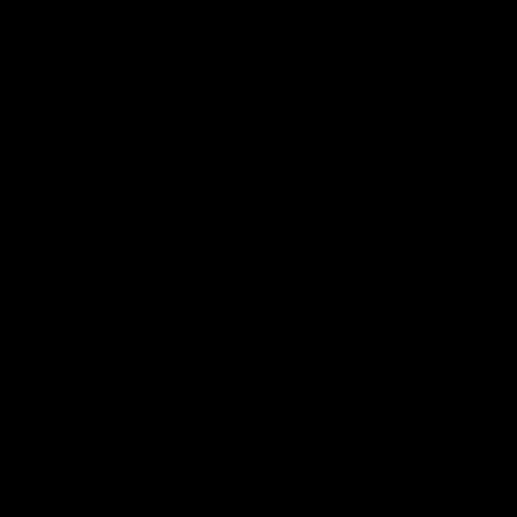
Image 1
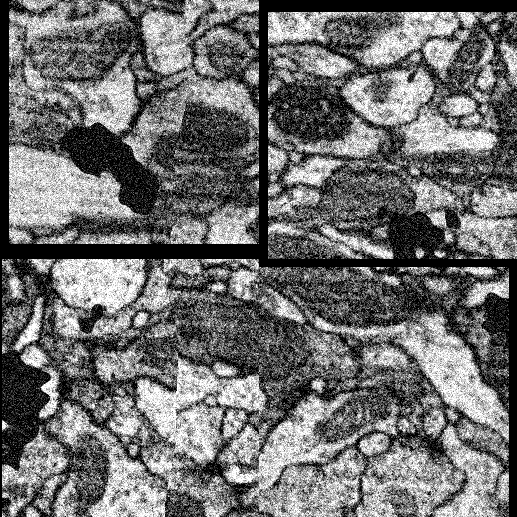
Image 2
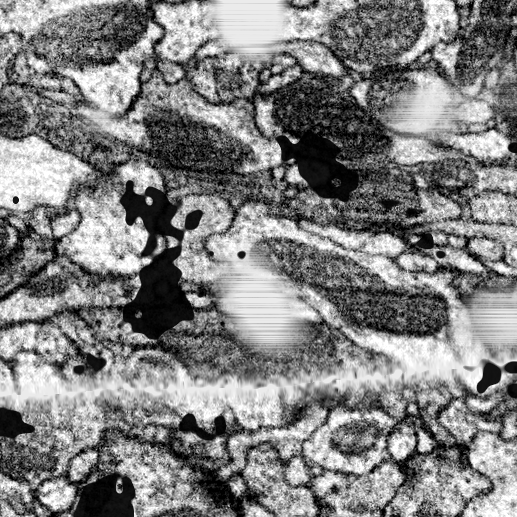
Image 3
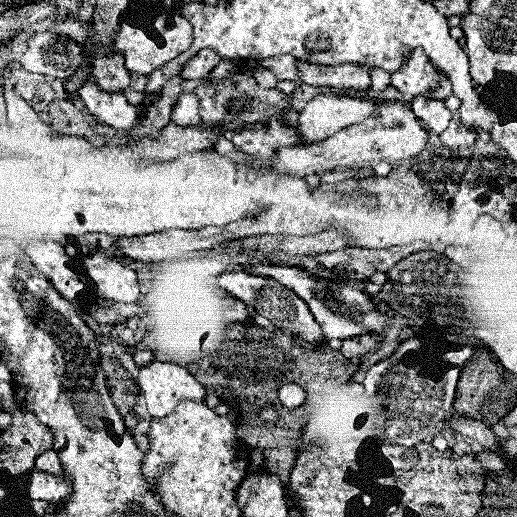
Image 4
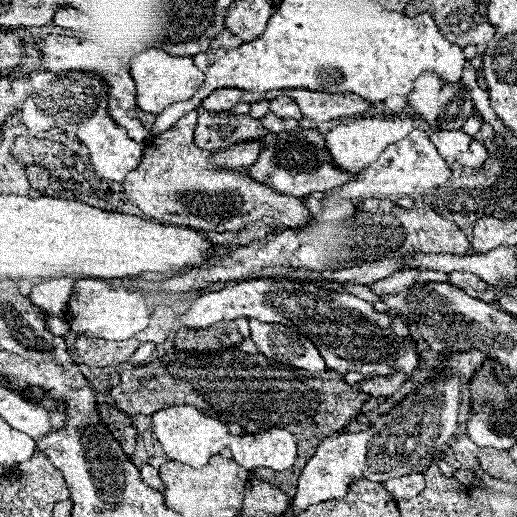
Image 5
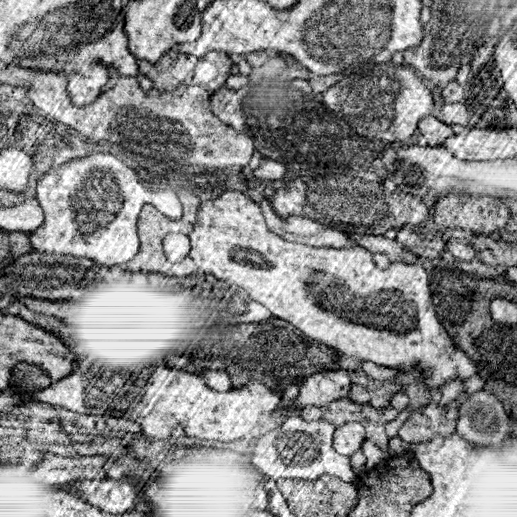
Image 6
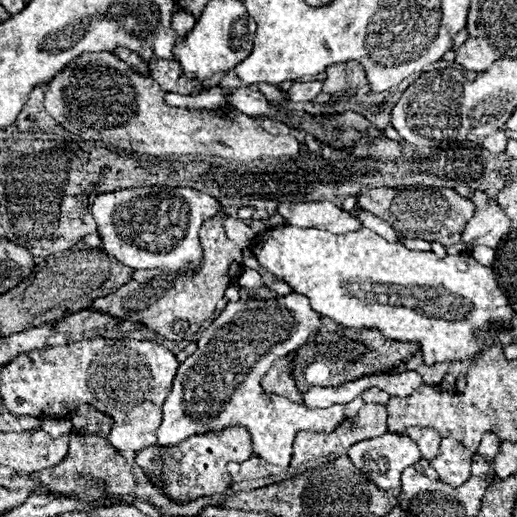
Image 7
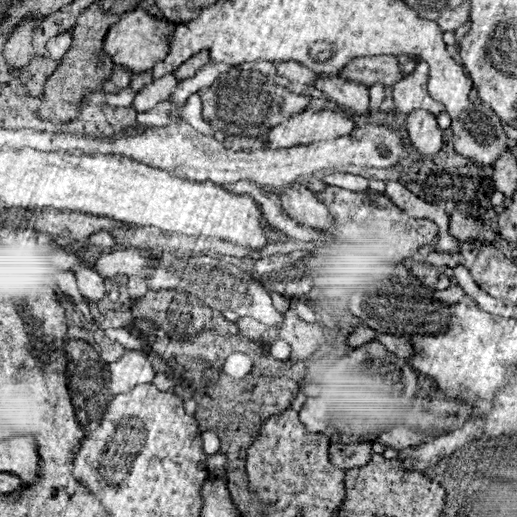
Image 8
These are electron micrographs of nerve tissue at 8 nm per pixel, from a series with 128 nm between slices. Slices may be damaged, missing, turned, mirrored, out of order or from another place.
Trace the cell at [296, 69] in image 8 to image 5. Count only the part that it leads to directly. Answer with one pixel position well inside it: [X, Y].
[283, 107]

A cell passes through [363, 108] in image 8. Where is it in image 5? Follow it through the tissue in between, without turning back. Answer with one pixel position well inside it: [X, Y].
[320, 108]

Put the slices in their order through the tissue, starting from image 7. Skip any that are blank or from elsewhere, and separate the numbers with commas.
7, 6, 3, 2, 5, 4, 8

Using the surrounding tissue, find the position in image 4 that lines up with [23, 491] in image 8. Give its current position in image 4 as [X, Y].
[75, 511]

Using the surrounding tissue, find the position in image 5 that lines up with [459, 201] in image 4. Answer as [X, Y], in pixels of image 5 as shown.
[476, 230]

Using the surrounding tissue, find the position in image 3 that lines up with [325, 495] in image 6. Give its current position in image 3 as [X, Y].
[376, 490]

